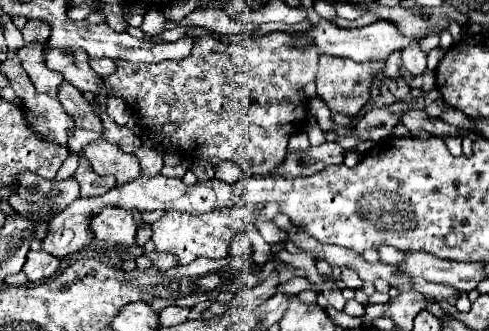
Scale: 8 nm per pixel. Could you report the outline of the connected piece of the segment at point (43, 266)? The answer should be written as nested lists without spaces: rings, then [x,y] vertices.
[[[28,252],[28,260],[22,266],[22,272],[28,276],[30,282],[40,282],[44,278],[50,278],[60,266],[60,260],[46,254],[46,252]]]

